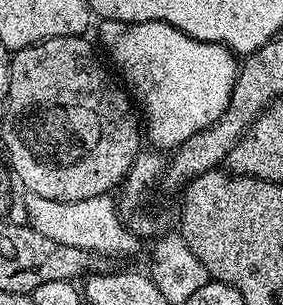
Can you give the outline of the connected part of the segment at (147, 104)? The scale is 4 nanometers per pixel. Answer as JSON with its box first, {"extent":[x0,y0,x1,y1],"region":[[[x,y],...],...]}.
{"extent":[97,18,240,151],"region":[[[108,18],[97,26],[98,38],[114,61],[113,69],[122,73],[121,81],[140,107],[151,147],[173,151],[217,122],[226,111],[240,66],[221,42],[201,42],[167,22],[117,22]]]}

